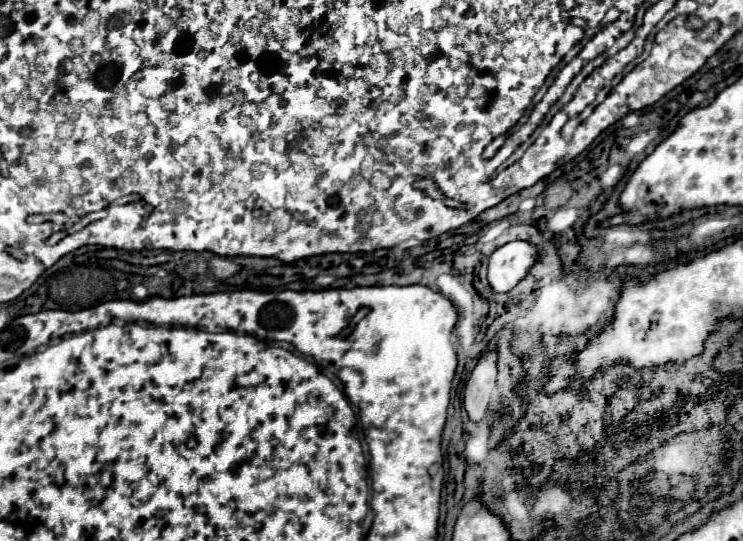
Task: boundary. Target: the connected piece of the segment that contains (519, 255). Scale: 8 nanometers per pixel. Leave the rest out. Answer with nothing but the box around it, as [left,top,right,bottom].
[488,241,538,293]

